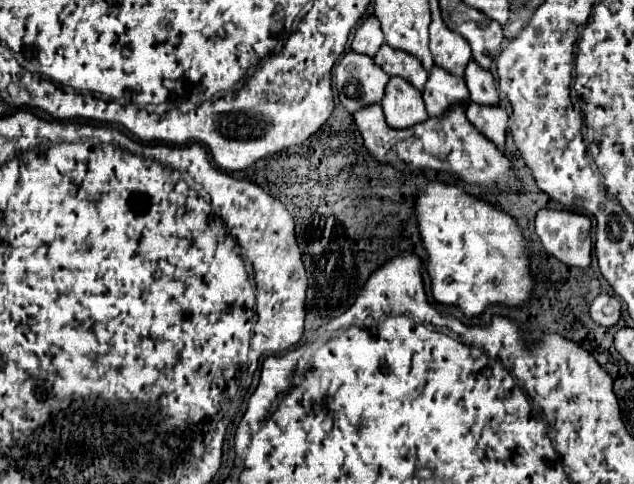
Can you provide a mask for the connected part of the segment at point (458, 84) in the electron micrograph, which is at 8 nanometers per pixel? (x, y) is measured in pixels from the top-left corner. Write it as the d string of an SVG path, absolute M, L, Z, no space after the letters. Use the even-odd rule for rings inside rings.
M432 66L428 82L424 86L424 102L430 116L442 116L446 108L458 102L468 104L468 88L464 78L450 76L450 72L442 72L442 68Z

